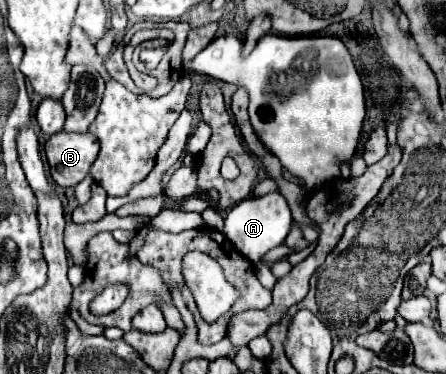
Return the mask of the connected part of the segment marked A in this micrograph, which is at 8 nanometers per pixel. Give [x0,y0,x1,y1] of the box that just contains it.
[224,192,293,262]

